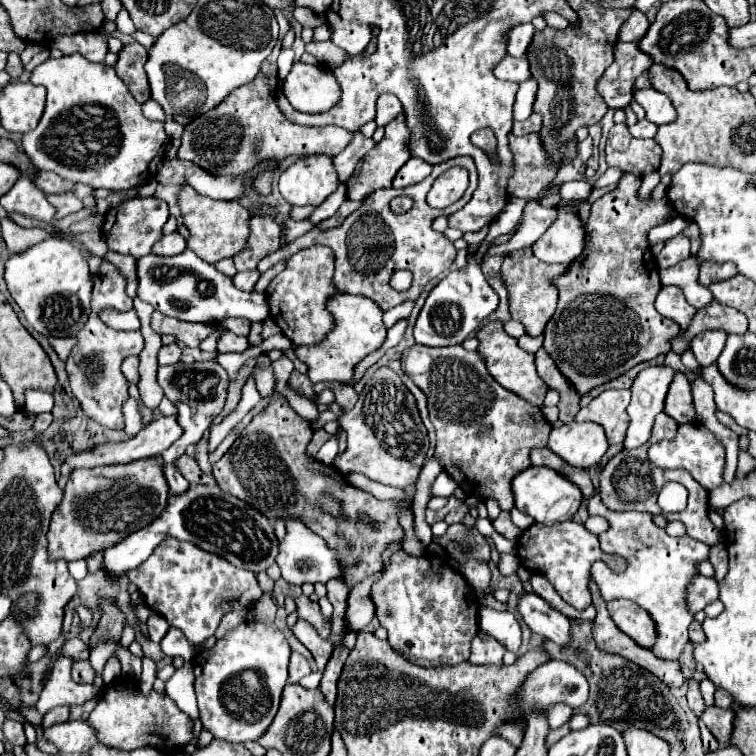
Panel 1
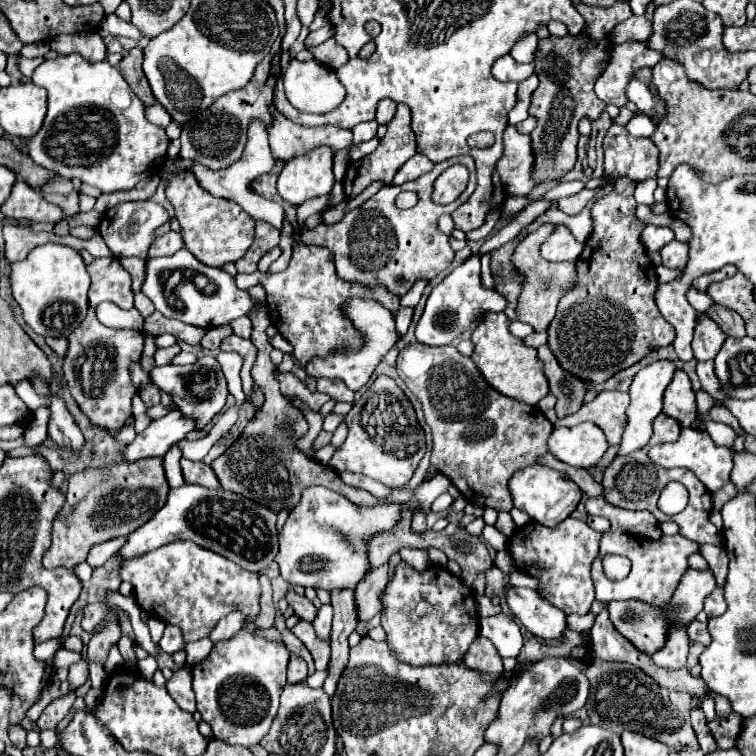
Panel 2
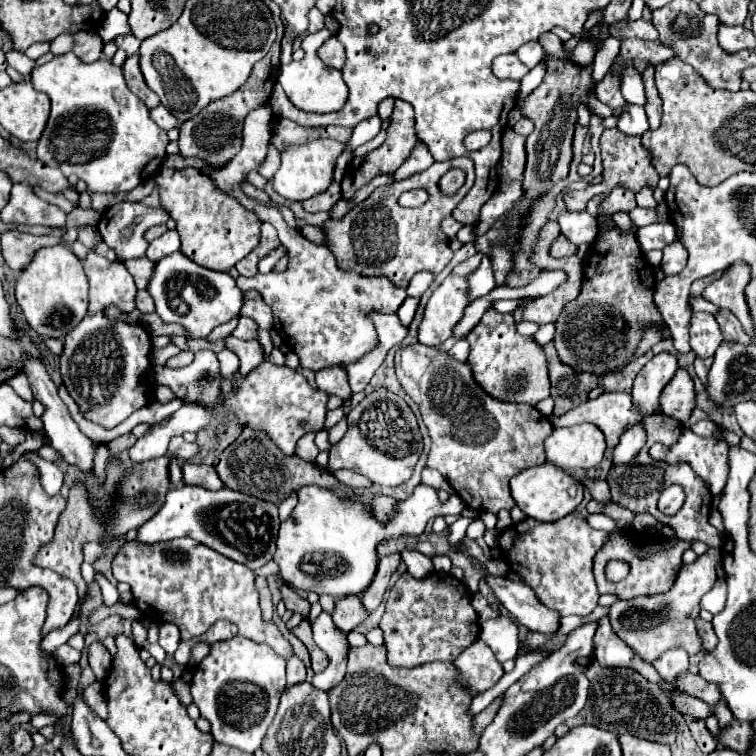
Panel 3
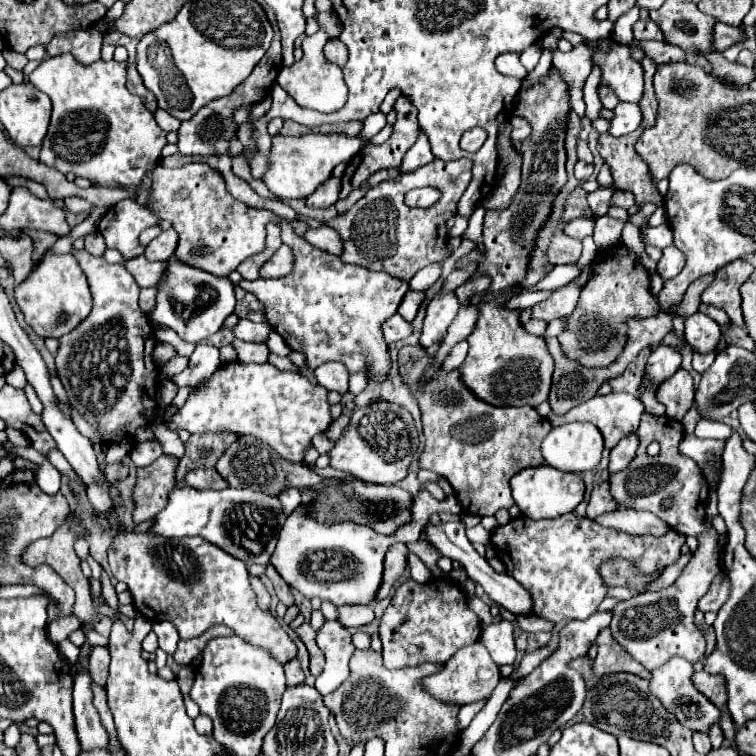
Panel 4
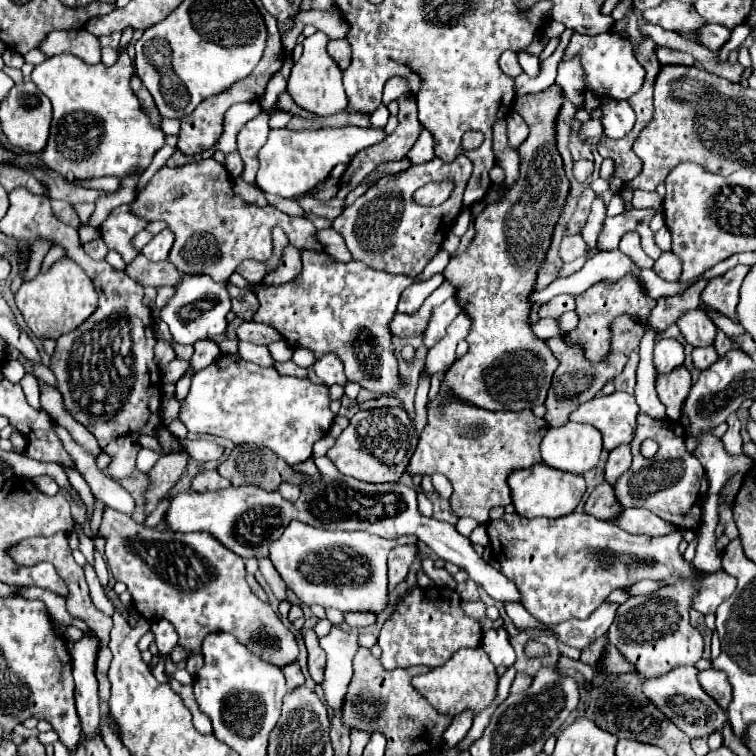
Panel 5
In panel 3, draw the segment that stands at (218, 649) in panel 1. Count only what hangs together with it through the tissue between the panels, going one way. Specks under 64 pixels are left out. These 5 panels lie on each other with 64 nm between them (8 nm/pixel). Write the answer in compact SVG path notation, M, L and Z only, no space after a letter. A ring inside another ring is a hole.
M234 636L212 644L210 654L198 664L198 676L192 676L192 696L202 718L212 724L216 742L254 752L274 720L280 694L286 688L286 660L268 644L256 644L244 636Z

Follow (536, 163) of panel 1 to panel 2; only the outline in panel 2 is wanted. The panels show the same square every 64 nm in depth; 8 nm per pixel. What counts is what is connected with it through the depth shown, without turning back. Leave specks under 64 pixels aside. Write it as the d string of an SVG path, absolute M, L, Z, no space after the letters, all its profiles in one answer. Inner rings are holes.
M508 126L504 132L504 156L496 166L506 192L512 196L528 196L538 186L538 182L532 178L532 140L528 134L518 134L514 126Z

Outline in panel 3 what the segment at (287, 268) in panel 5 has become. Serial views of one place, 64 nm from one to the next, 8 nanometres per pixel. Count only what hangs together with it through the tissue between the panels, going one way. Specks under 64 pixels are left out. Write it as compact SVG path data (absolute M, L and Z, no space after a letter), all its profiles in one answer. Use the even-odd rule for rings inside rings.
M282 245L278 246L276 249L272 250L270 254L266 254L266 256L260 260L258 270L260 270L262 274L273 271L273 267L285 254L287 254L285 247Z

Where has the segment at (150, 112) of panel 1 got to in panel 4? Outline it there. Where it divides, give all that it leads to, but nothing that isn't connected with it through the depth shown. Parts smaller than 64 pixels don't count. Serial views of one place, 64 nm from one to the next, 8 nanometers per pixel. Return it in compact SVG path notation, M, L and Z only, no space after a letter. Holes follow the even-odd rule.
M158 108L154 112L154 118L158 122L158 126L164 130L164 132L170 132L170 130L178 130L180 128L180 122L172 116L172 114L166 114L162 108Z

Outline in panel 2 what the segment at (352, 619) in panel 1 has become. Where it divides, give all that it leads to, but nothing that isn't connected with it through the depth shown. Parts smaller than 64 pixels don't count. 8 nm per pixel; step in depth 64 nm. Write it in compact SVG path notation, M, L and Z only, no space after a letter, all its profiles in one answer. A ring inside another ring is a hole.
M382 566L382 568L368 572L368 576L364 576L364 580L360 580L360 582L362 584L358 584L354 588L356 608L358 608L356 614L358 614L360 622L368 622L382 608L380 594L384 592L386 582L388 582L388 566Z

